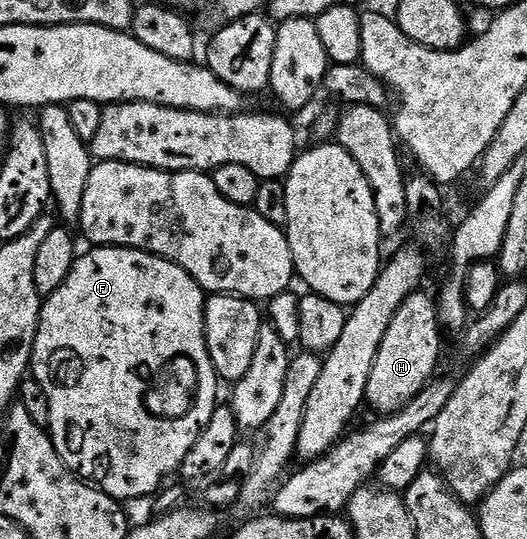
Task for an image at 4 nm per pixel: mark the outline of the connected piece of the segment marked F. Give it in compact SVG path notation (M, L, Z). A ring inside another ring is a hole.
M93 247L86 255L85 252L78 254L71 273L67 273L67 281L63 281L63 285L59 285L59 289L55 289L55 293L51 293L42 302L39 329L33 346L31 375L39 381L39 385L43 385L43 393L47 393L47 401L51 405L51 417L47 428L49 436L53 438L53 444L61 460L69 466L69 470L78 479L83 479L86 483L99 488L113 499L126 501L125 499L145 499L148 495L156 496L166 482L164 479L168 475L176 476L180 472L187 453L192 452L193 446L201 436L201 431L211 421L213 411L219 406L217 400L219 380L205 340L206 298L206 292L202 291L189 274L179 269L179 265L160 259L158 255L136 251L130 247ZM177 351L181 351L181 355L189 355L189 359L197 363L197 371L201 371L201 407L197 407L197 411L193 411L189 419L181 419L181 423L169 423L169 419L153 419L153 411L145 407L145 399L141 399L141 395L145 395L145 379L149 379L149 375L153 375L153 371L157 371L157 367L161 367L161 363L165 363L169 355L177 355Z

